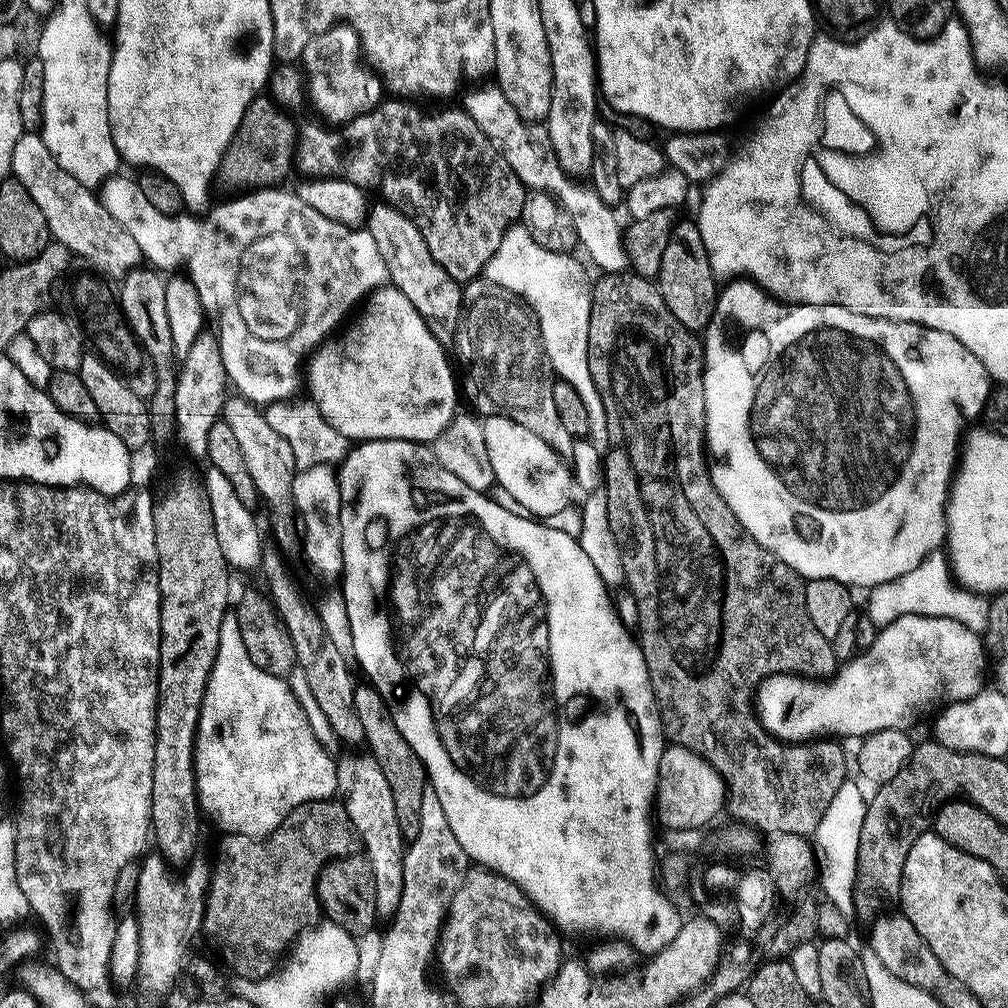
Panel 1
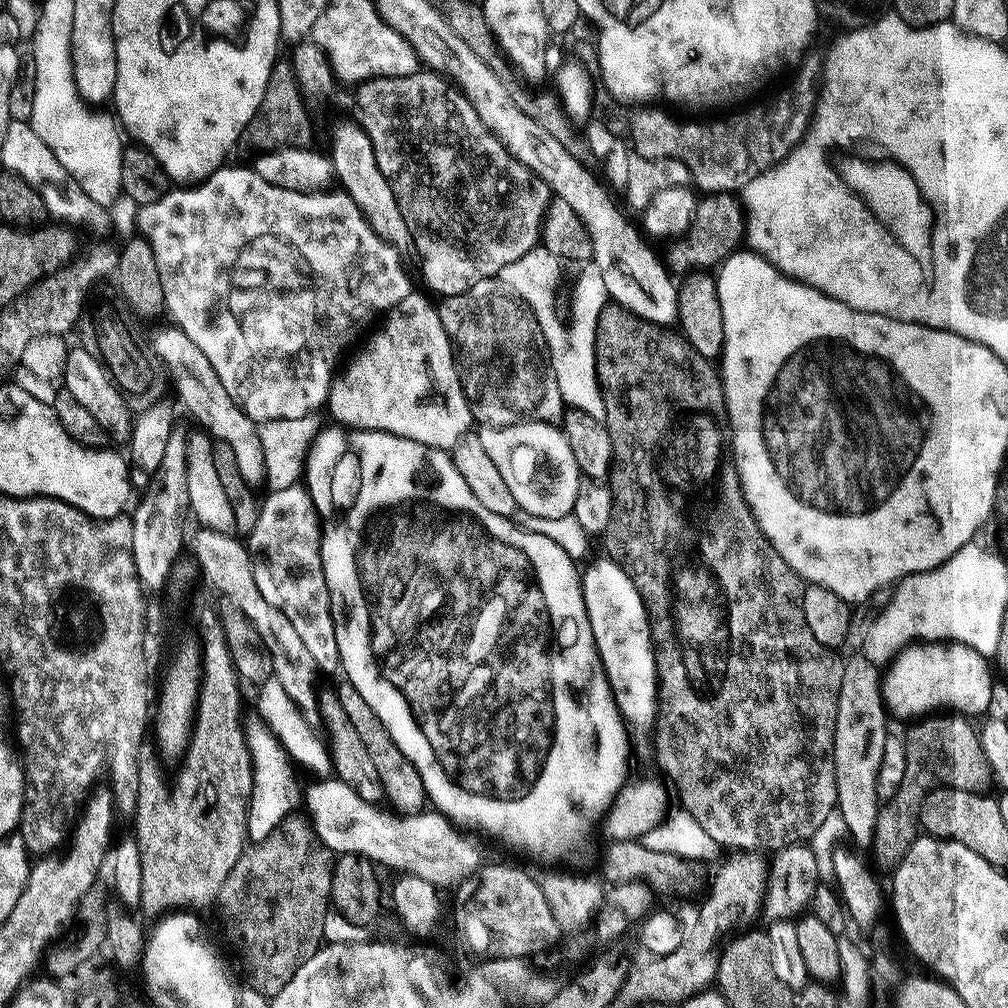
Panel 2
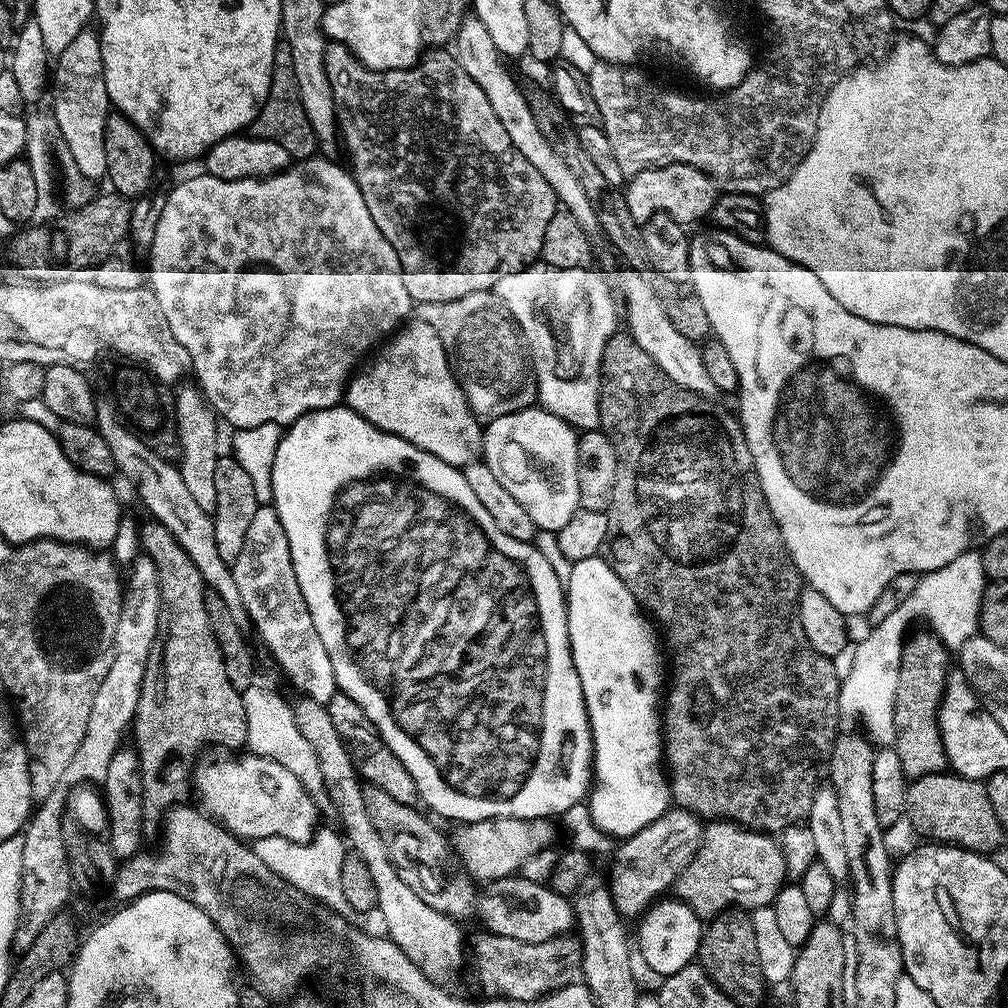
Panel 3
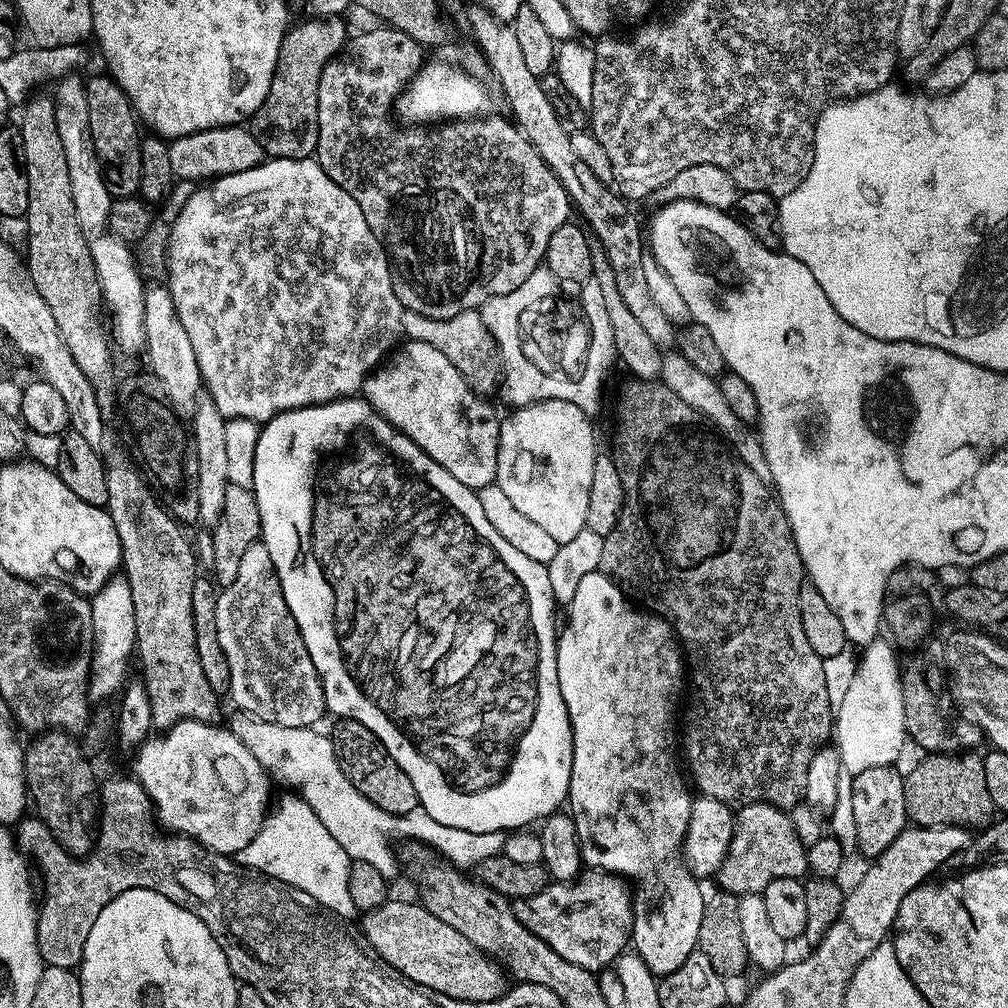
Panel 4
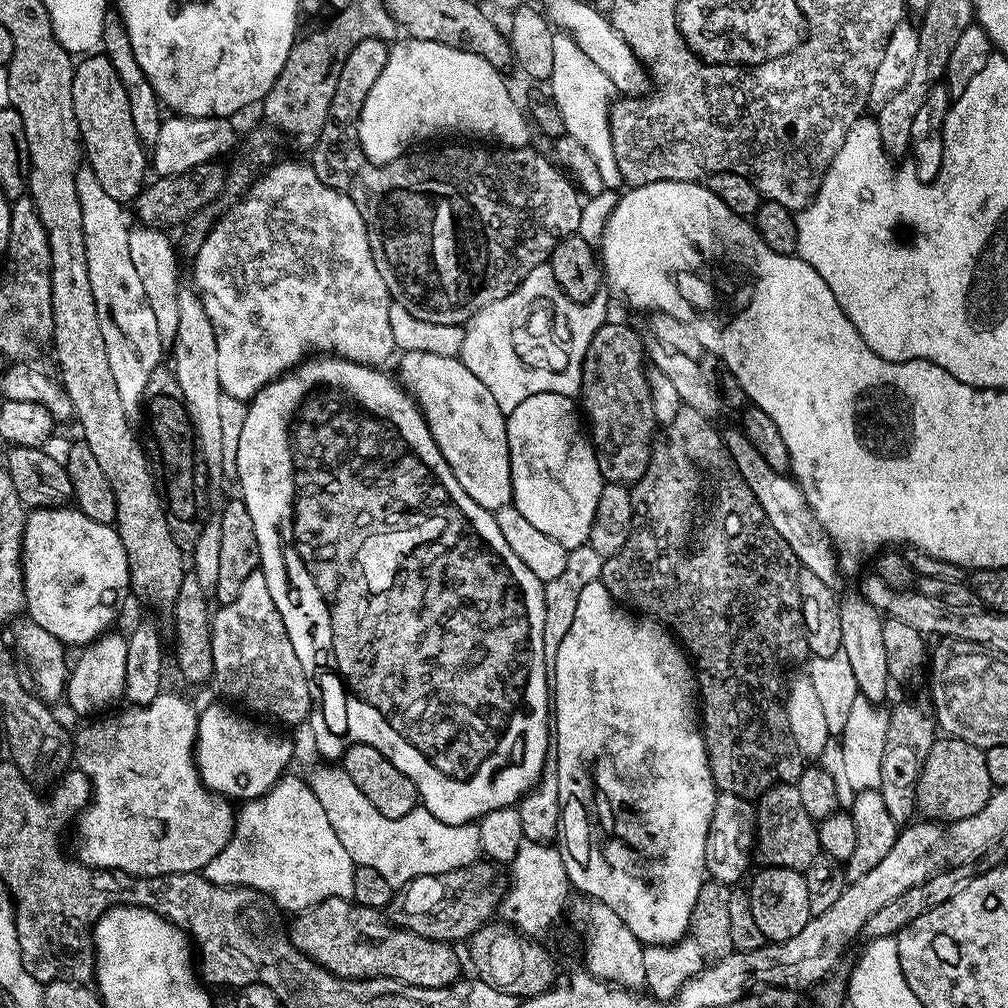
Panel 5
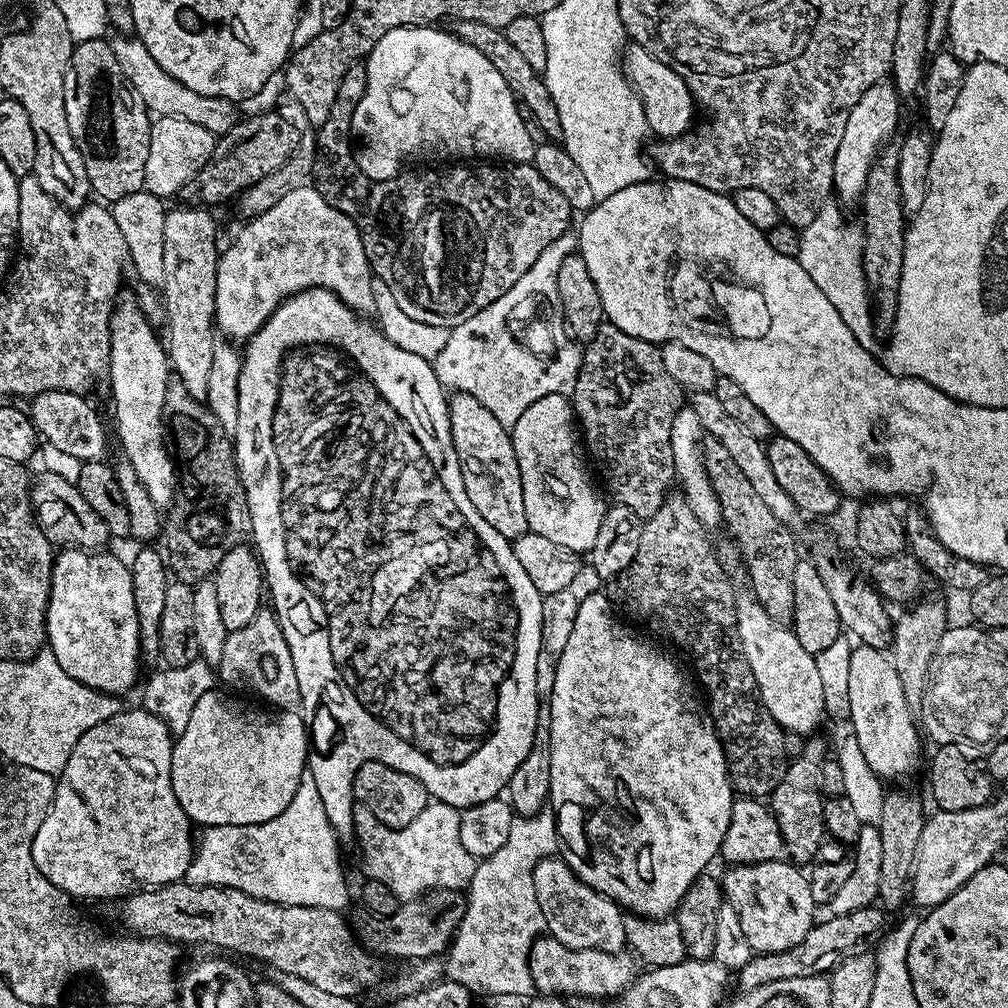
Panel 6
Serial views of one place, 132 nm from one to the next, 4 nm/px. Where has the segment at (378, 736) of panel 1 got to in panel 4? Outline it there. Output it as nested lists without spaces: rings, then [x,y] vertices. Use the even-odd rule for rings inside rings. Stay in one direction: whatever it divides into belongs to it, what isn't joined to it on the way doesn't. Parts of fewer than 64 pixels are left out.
[[[340,720],[337,725],[337,728],[331,729],[330,732],[332,745],[346,778],[354,782],[359,792],[366,798],[370,798],[374,806],[386,810],[391,816],[410,814],[410,810],[417,808],[420,799],[414,782],[410,782],[408,772],[402,770],[398,762],[394,762],[394,758],[386,750],[386,746],[382,746],[380,739],[370,730],[366,730],[362,722]]]

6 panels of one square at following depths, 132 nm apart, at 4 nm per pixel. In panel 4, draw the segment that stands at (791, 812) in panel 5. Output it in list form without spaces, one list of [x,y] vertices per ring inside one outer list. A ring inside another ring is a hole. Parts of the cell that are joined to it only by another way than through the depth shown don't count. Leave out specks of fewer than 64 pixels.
[[[762,803],[739,805],[730,850],[726,854],[718,873],[719,887],[723,891],[732,892],[738,897],[763,893],[764,888],[770,886],[770,882],[774,882],[775,879],[794,878],[800,880],[807,872],[807,847],[799,840],[798,831],[794,828],[794,823],[785,809]]]

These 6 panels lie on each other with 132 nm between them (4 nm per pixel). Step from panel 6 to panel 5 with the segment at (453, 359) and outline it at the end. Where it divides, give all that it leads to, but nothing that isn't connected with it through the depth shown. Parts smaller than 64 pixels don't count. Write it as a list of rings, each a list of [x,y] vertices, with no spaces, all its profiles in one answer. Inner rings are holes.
[[[515,288],[506,298],[493,304],[487,304],[482,310],[475,312],[472,319],[463,325],[464,341],[461,344],[458,359],[468,367],[470,374],[474,374],[474,378],[478,378],[482,382],[482,386],[486,386],[490,390],[490,394],[494,394],[494,402],[501,405],[506,400],[504,384],[506,387],[512,388],[516,398],[543,392],[575,397],[580,390],[580,370],[575,366],[568,368],[566,374],[562,374],[562,376],[560,374],[544,374],[544,372],[534,372],[534,370],[522,370],[522,366],[512,364],[512,360],[516,360],[514,356],[502,356],[502,352],[512,352],[512,348],[508,348],[508,344],[504,344],[504,340],[500,336],[500,316],[504,316],[504,312],[522,312],[528,302],[530,302],[528,288]]]

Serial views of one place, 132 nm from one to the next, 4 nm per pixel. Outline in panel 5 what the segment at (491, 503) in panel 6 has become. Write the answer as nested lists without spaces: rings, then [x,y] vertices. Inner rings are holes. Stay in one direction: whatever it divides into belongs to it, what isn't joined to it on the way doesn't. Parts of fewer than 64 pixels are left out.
[[[405,352],[400,356],[400,376],[398,380],[410,393],[424,421],[428,424],[430,434],[442,450],[442,458],[450,466],[454,478],[458,478],[458,486],[478,506],[496,513],[499,508],[507,508],[512,504],[512,467],[510,466],[510,450],[508,449],[508,422],[505,409],[498,402],[494,402],[494,394],[457,357],[443,357],[439,354]]]

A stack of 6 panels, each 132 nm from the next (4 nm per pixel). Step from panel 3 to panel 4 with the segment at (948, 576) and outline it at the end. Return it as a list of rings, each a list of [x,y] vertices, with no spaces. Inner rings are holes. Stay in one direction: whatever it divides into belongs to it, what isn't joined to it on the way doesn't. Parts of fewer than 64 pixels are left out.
[[[878,638],[863,649],[864,657],[863,654],[859,657],[850,688],[834,714],[834,747],[840,753],[842,768],[853,774],[870,770],[874,766],[895,765],[904,743],[907,745],[910,740],[906,730],[906,706],[902,698],[902,664],[896,661],[897,649],[885,640]]]

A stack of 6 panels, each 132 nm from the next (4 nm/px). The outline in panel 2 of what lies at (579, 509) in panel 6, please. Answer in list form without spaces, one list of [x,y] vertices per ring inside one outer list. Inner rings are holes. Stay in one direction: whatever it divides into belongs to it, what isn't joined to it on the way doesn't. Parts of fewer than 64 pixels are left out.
[[[525,420],[505,428],[484,426],[479,429],[478,435],[486,454],[490,454],[494,466],[498,466],[502,482],[510,486],[510,494],[514,494],[514,502],[519,511],[550,519],[572,515],[574,502],[582,495],[582,477],[578,462],[574,462],[574,453],[570,451],[570,442],[566,442],[563,431],[555,423]]]

